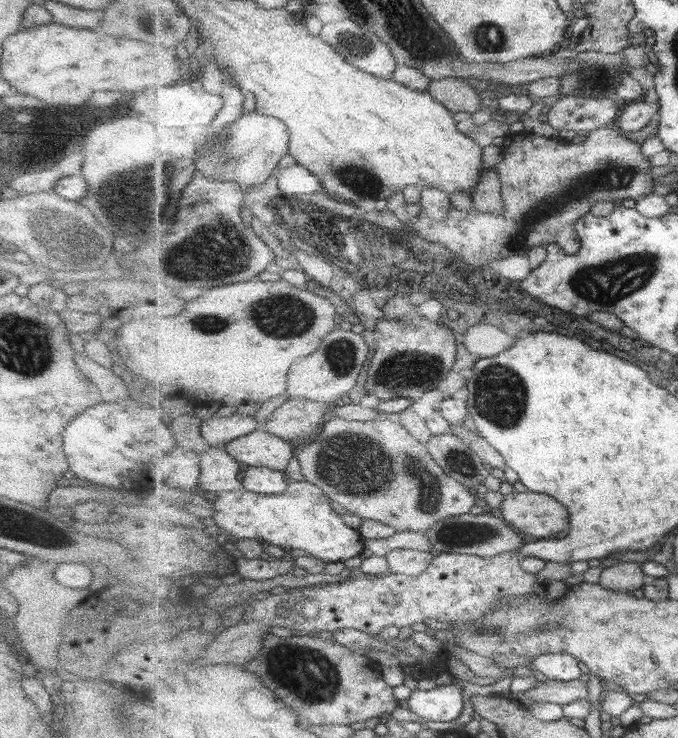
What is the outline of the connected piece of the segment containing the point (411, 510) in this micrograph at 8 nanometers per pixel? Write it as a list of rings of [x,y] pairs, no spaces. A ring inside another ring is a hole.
[[[328,418],[318,439],[297,451],[304,480],[321,487],[324,494],[349,514],[362,520],[375,520],[396,528],[398,532],[415,531],[425,533],[433,524],[449,517],[469,514],[477,504],[474,491],[463,486],[450,476],[428,451],[428,446],[412,436],[397,422],[347,421],[343,418]]]

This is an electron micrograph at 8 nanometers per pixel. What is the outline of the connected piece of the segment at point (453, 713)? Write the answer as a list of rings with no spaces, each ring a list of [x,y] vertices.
[[[459,684],[437,685],[434,689],[415,689],[408,706],[421,720],[451,722],[457,720],[465,708],[466,688]]]

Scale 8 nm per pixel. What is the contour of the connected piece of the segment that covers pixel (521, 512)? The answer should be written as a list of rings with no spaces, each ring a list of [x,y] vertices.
[[[526,490],[524,493],[512,492],[507,495],[501,505],[501,518],[504,518],[513,528],[518,531],[537,536],[540,541],[551,541],[553,534],[559,534],[563,530],[570,530],[572,514],[559,500],[549,494],[537,494]]]

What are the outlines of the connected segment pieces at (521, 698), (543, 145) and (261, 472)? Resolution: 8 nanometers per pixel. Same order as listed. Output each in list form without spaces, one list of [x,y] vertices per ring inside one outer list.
[[[547,679],[538,682],[535,687],[525,692],[511,693],[505,697],[521,703],[525,708],[534,702],[554,702],[567,705],[589,698],[589,686],[581,680],[569,682]]]
[[[601,127],[592,130],[586,141],[557,142],[557,138],[545,137],[545,134],[531,132],[515,133],[507,142],[503,153],[504,159],[494,166],[500,179],[502,211],[500,213],[484,213],[473,206],[466,212],[457,206],[450,206],[446,219],[432,219],[421,214],[413,226],[420,231],[429,242],[438,242],[445,246],[455,258],[465,258],[465,262],[473,266],[485,266],[488,262],[503,260],[528,253],[533,247],[548,243],[558,244],[565,254],[577,254],[581,241],[576,231],[577,221],[600,202],[620,202],[631,198],[636,202],[653,192],[651,175],[647,170],[653,168],[642,153],[642,145],[621,136],[620,130]]]
[[[266,466],[249,467],[243,472],[244,488],[257,494],[285,494],[288,489],[284,472]]]

